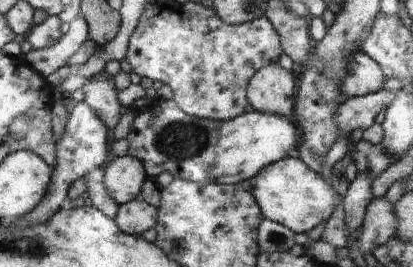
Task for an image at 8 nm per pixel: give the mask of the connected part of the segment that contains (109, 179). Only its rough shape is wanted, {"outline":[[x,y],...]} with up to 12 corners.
{"outline":[[133,155],[99,175],[121,207],[143,195],[149,175]]}

